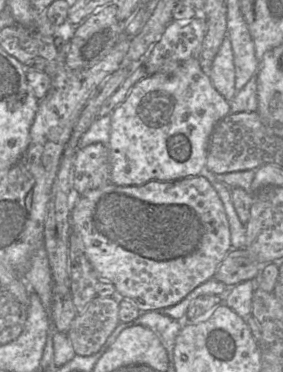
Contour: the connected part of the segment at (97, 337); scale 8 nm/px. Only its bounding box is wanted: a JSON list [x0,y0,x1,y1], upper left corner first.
[68,296,120,355]

